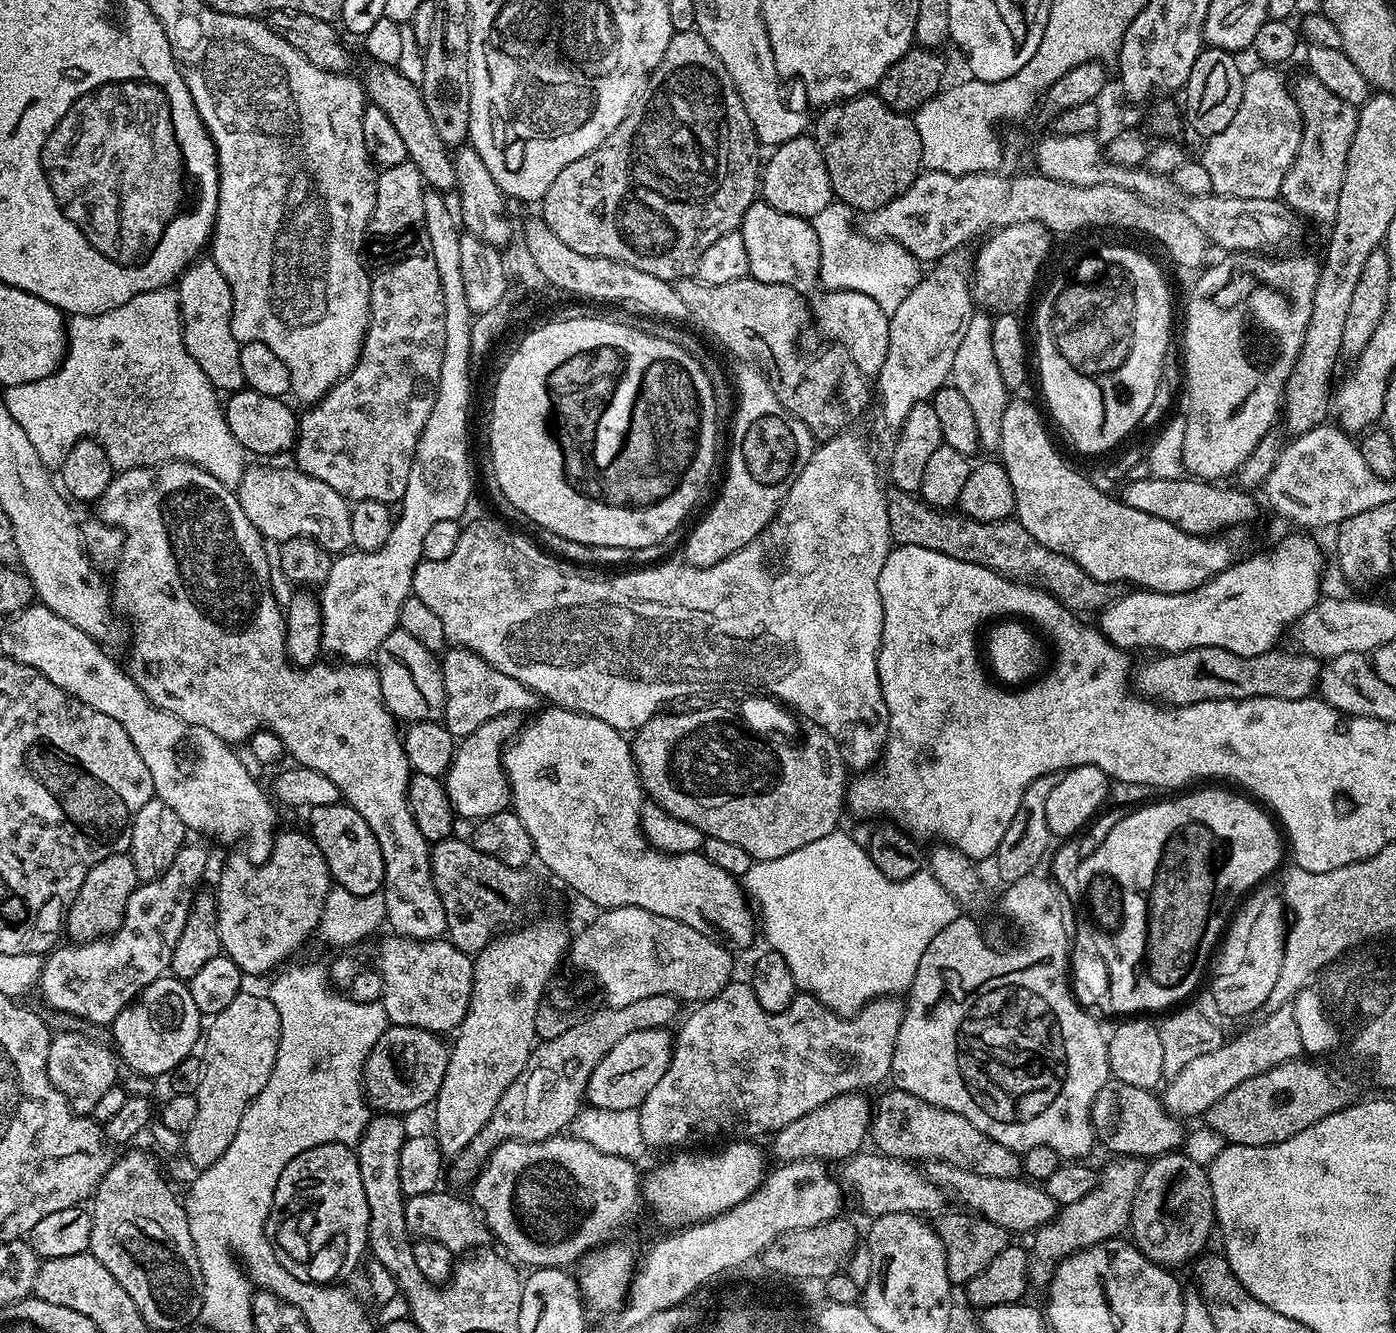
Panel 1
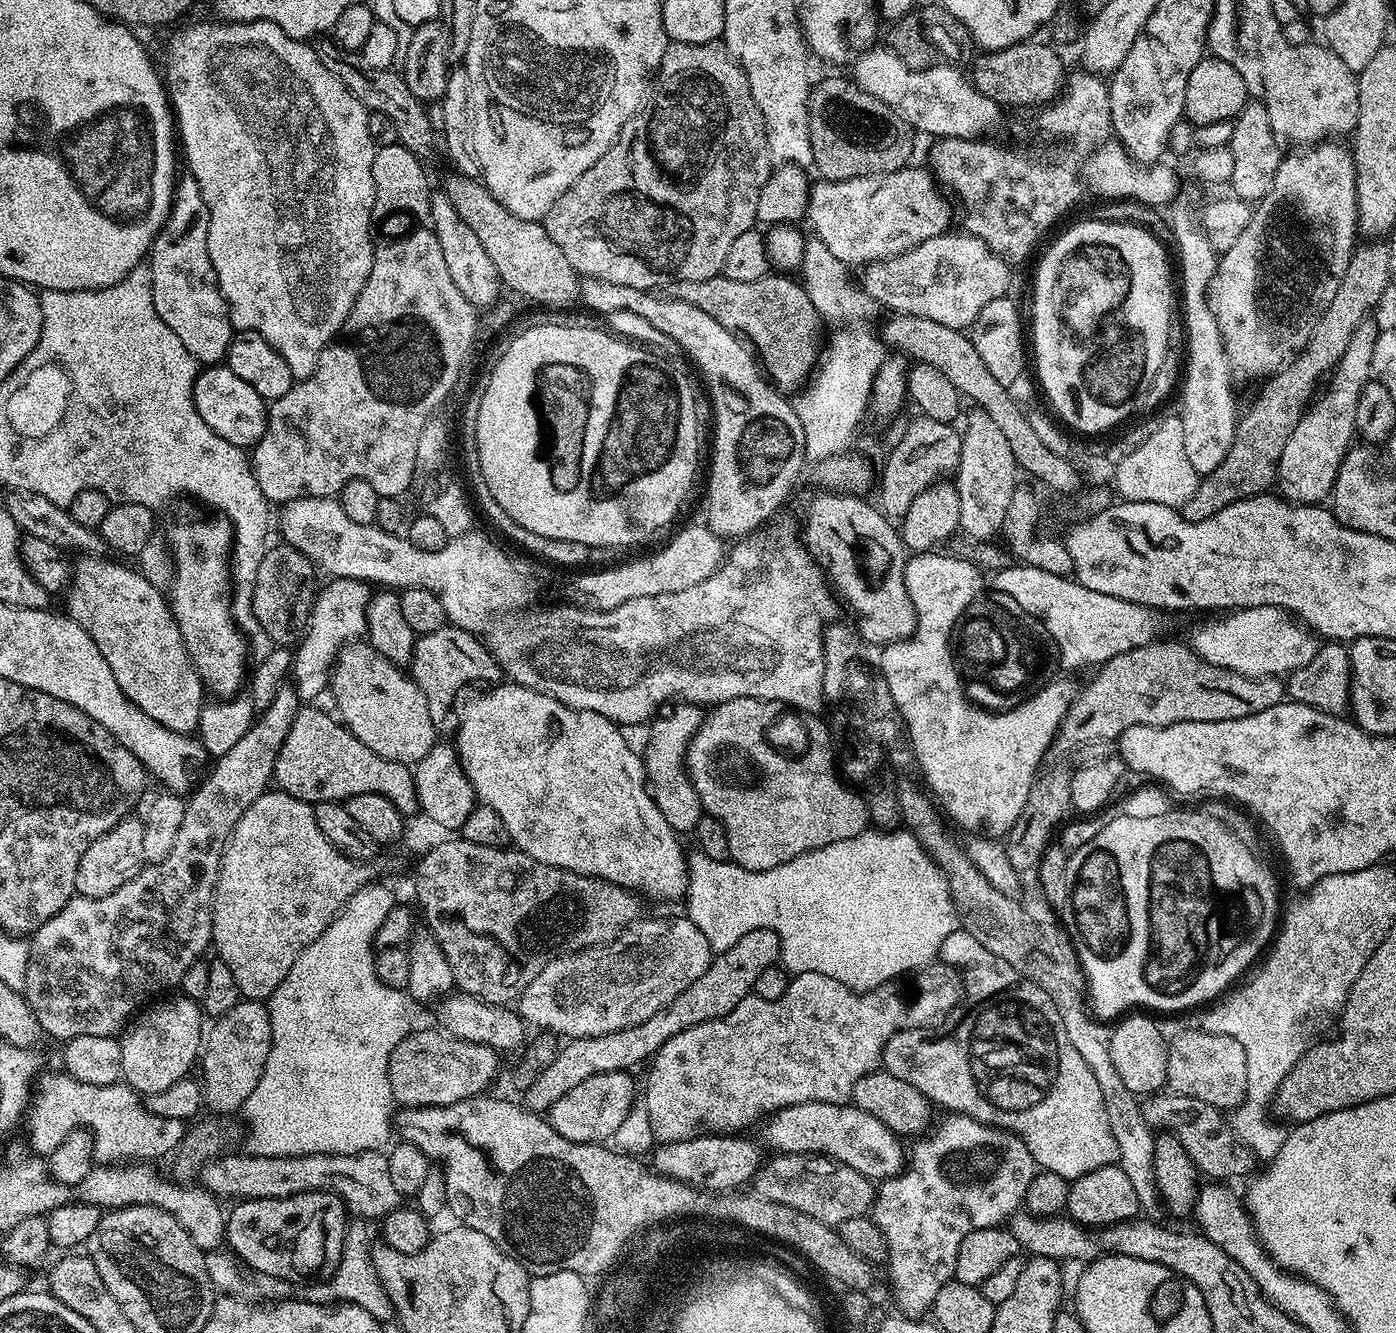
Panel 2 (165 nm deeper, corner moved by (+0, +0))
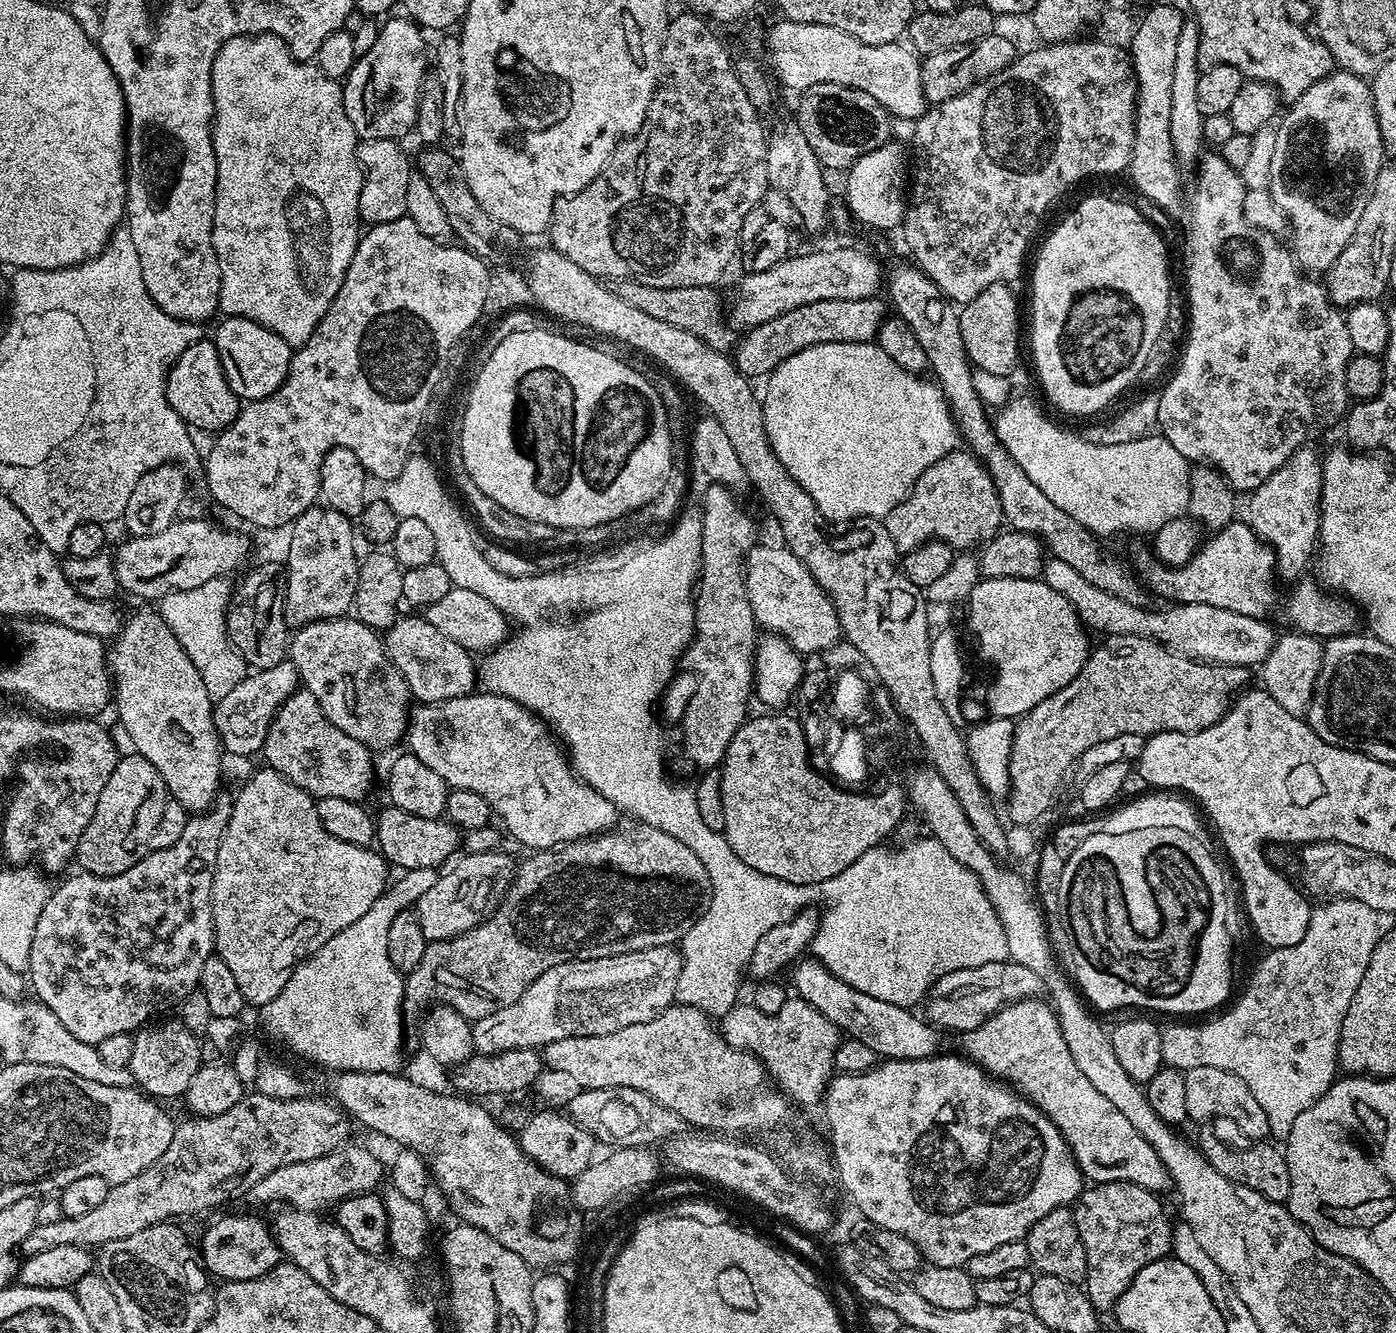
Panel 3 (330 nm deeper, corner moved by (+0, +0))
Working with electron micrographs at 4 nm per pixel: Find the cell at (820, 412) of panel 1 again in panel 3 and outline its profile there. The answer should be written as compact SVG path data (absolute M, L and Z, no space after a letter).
M617 280L614 290L618 294L618 298L622 298L622 302L635 306L638 310L643 310L645 314L650 314L650 318L670 322L670 326L678 326L678 330L690 330L690 334L702 338L702 342L706 342L716 352L731 353L737 343L737 333L732 333L733 325L726 319L725 309L724 312L720 309L720 296L715 292L717 290L715 287L667 288L666 286L642 286L642 282L633 280Z

